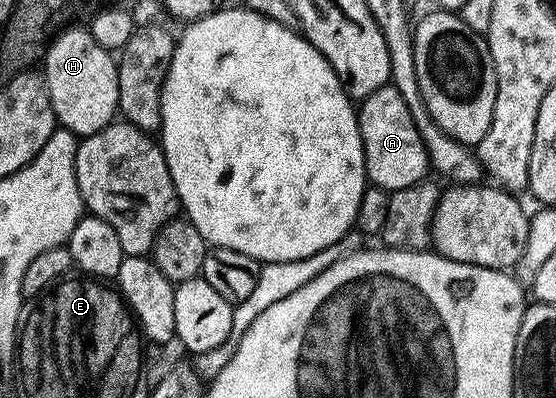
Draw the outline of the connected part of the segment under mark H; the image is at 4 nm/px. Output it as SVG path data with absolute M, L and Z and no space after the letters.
M68 28L58 35L42 59L41 73L47 80L49 100L62 129L86 136L111 125L119 108L119 68L112 51L97 44L90 29Z

